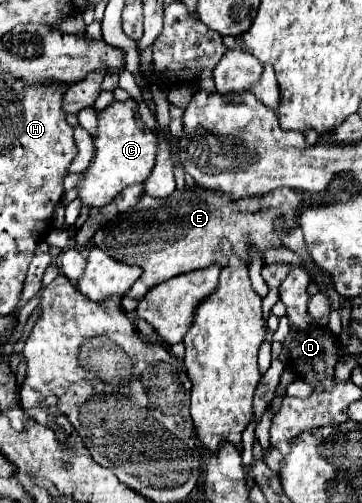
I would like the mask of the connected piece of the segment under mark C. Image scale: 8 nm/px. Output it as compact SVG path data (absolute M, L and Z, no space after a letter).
M127 99L115 101L99 113L99 137L95 139L97 151L89 169L83 173L81 183L77 185L77 195L85 205L105 207L125 187L143 183L151 175L157 155L157 135L141 121L137 109L139 103L135 99Z

